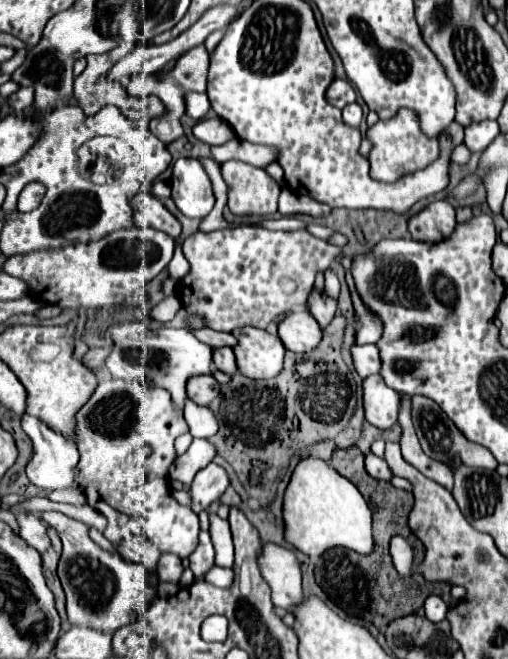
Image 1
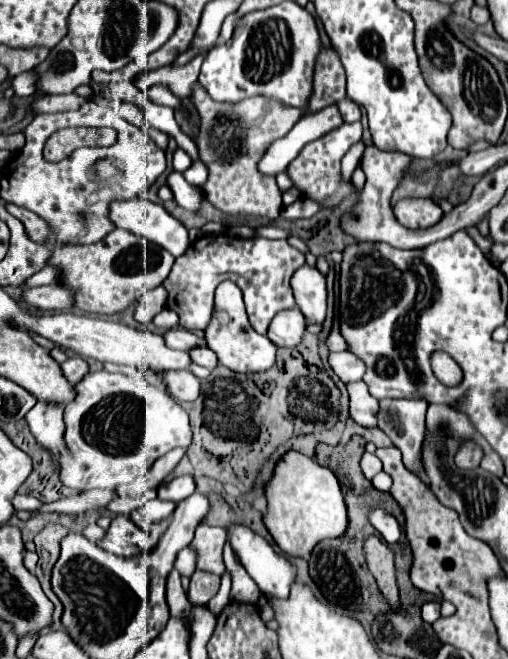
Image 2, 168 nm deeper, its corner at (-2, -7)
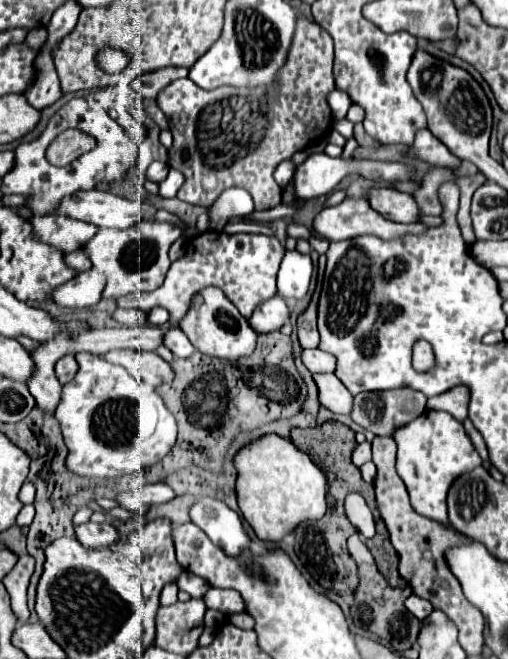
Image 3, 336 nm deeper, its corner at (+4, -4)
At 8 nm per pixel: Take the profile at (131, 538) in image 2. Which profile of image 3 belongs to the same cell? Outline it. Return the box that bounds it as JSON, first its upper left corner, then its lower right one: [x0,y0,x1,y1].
[75,521,119,549]

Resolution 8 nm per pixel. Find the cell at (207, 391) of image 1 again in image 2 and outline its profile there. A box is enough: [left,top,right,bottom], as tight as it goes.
[163,372,201,402]

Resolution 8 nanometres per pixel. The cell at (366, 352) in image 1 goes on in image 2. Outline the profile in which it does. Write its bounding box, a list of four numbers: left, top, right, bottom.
[329,352,365,382]

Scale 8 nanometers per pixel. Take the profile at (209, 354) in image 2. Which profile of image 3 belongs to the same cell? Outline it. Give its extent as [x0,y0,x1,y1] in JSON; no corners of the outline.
[163,323,195,357]

